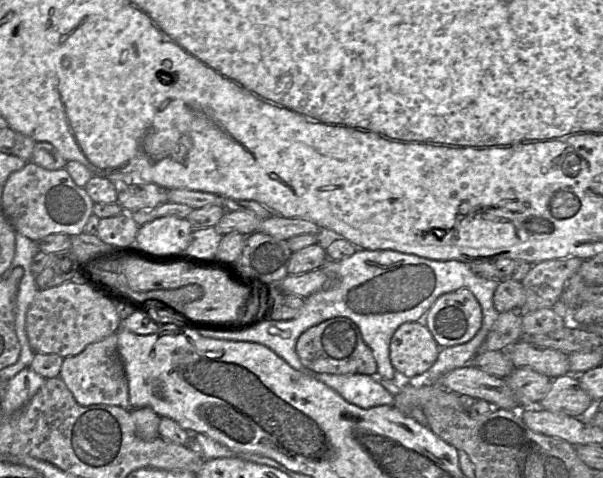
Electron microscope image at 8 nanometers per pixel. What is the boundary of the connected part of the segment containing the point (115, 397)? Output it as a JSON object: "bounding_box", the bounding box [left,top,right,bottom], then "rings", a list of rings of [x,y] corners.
{"bounding_box":[59,333,130,408],"rings":[[[116,333],[99,342],[89,344],[76,356],[63,359],[59,378],[66,384],[79,405],[104,404],[130,408],[128,380],[117,349]]]}

